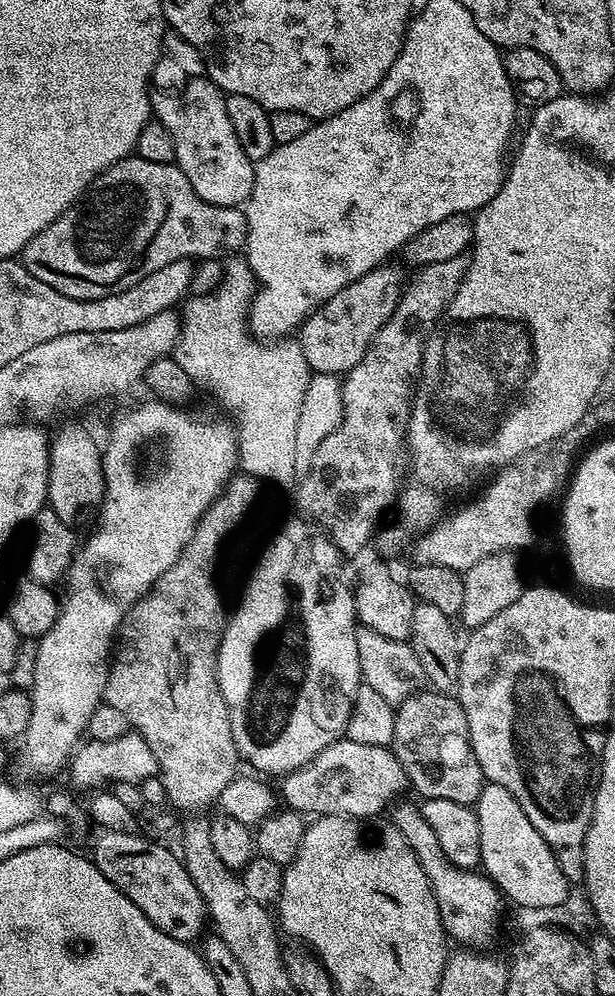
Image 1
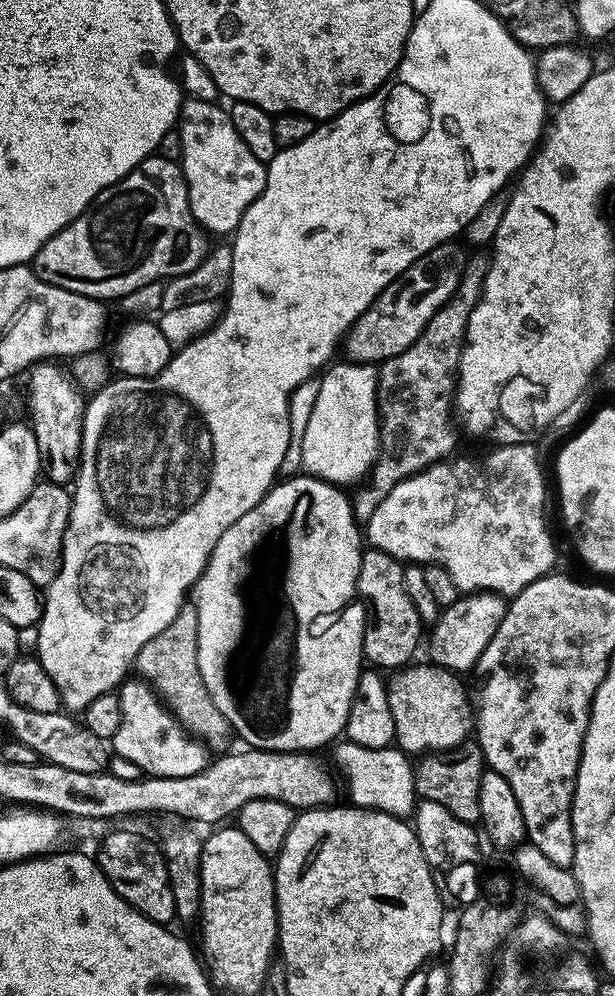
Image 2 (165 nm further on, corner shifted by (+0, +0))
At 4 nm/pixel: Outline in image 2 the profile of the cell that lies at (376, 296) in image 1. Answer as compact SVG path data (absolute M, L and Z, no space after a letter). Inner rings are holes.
M456 242L438 245L422 258L418 258L418 262L414 262L401 276L394 278L394 282L390 282L390 286L386 286L382 294L378 294L374 303L352 323L342 340L342 352L348 355L345 357L349 361L357 364L379 365L383 361L402 354L402 350L409 348L424 333L430 318L434 318L434 314L438 314L441 306L456 293L456 287L464 273L466 252L463 252L458 245L459 243Z

